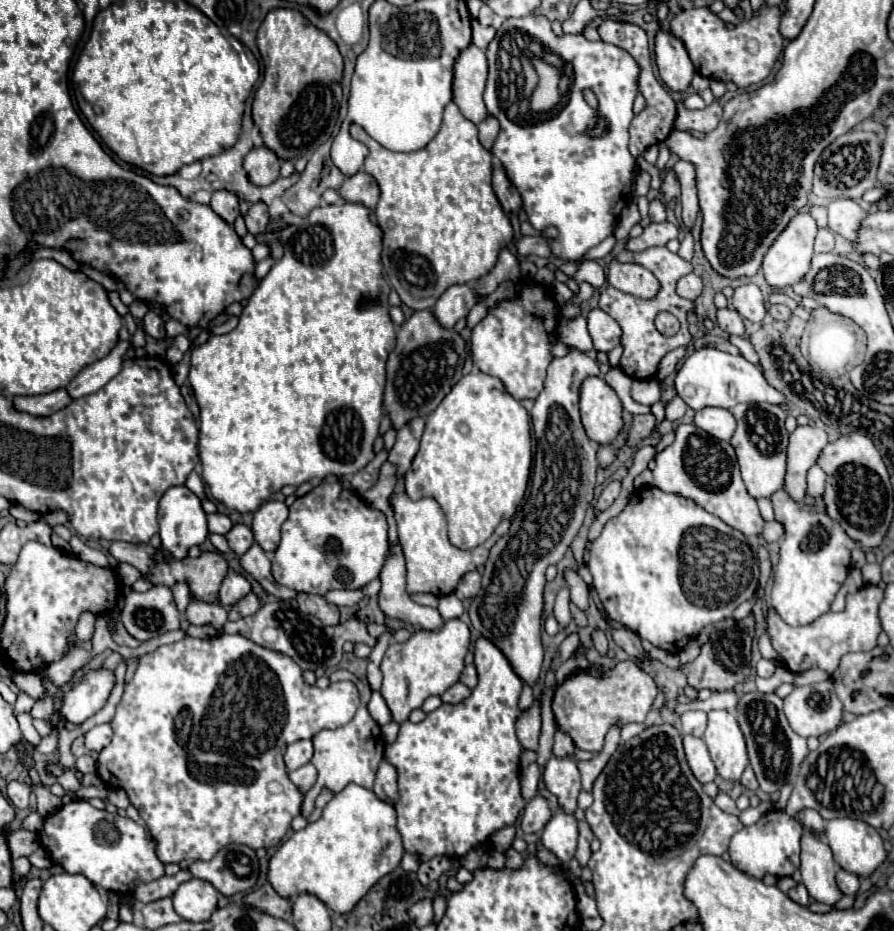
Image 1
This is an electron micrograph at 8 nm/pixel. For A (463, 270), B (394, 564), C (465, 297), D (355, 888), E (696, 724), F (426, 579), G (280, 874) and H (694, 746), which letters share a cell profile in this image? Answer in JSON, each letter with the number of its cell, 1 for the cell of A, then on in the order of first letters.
{"A":1,"B":2,"C":3,"D":4,"E":5,"F":6,"G":4,"H":7}

